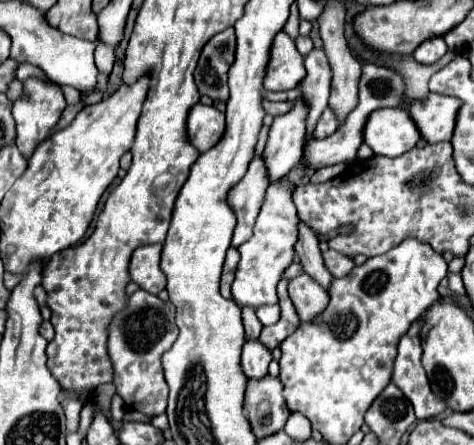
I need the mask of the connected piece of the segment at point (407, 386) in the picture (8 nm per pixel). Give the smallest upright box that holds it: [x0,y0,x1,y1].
[393,319,447,421]

